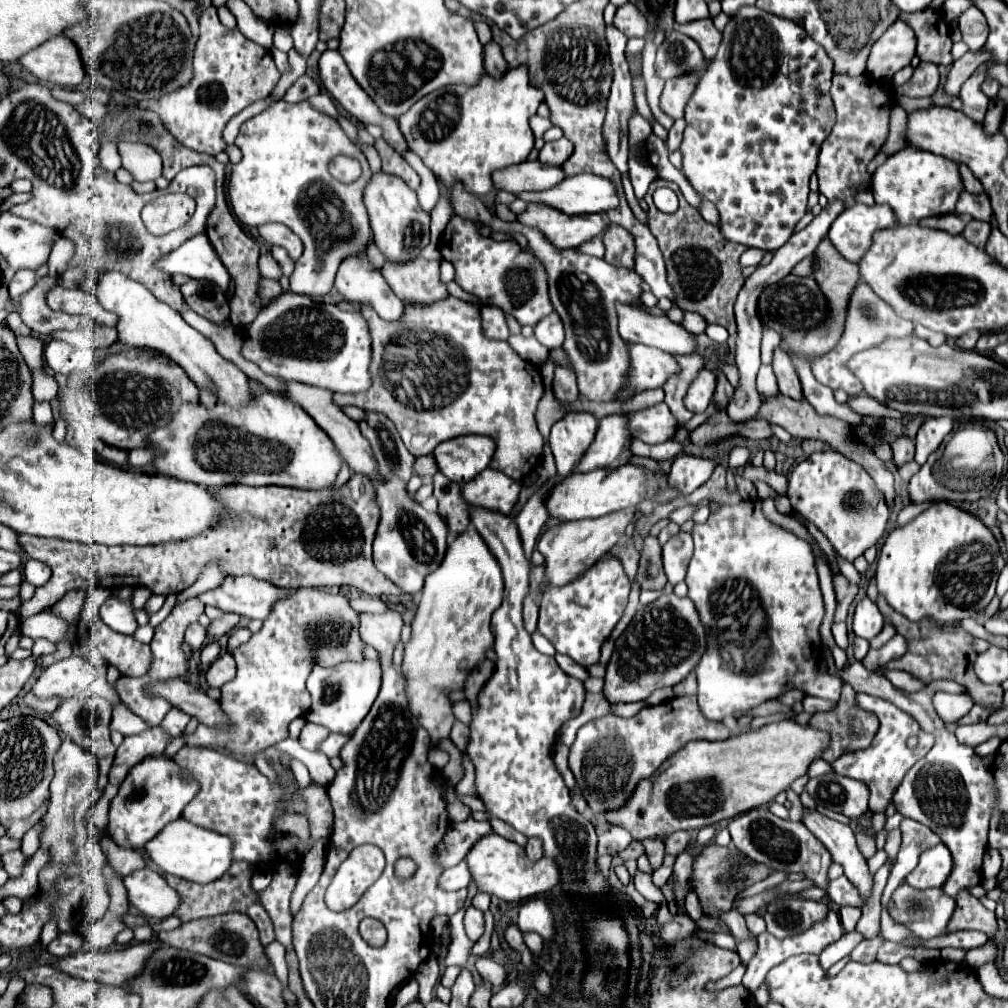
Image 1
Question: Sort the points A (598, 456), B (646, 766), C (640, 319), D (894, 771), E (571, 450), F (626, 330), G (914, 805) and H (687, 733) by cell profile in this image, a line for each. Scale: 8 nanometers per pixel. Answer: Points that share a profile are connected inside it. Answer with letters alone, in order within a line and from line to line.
A
B H
C F
D
E
G

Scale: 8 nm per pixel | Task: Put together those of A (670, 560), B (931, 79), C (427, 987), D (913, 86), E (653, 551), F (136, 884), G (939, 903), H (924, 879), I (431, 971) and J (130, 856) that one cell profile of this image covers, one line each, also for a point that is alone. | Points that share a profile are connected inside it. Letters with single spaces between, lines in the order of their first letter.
A
B D
C I
E
F
G
H
J

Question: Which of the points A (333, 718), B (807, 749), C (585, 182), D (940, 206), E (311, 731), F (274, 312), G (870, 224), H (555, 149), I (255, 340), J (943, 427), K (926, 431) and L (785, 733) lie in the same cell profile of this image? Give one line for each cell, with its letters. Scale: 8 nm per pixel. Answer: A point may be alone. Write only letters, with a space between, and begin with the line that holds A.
A
B L
C
D
E
F I
G
H
J K

